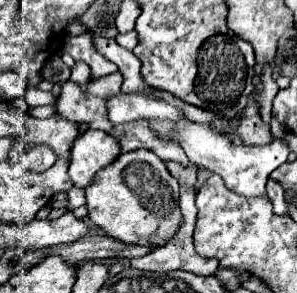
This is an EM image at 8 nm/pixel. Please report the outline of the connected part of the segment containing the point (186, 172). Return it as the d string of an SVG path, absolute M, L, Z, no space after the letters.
M166 162L168 172L180 182L180 186L194 186L196 184L196 166L182 166L176 162Z

